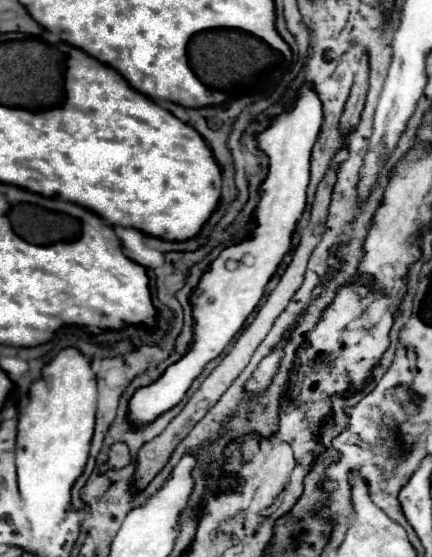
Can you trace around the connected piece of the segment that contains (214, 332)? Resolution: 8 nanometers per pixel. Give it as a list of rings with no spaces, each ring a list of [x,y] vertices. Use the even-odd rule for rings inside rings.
[[[302,85],[296,91],[296,99],[292,107],[276,117],[272,117],[270,125],[256,133],[258,149],[268,155],[270,171],[260,185],[260,197],[254,211],[254,229],[250,237],[230,245],[220,253],[202,273],[190,303],[192,303],[192,343],[180,361],[166,367],[166,371],[150,385],[136,389],[132,399],[128,401],[128,415],[132,429],[140,429],[142,425],[150,425],[162,413],[176,407],[192,381],[202,373],[204,365],[216,359],[224,347],[232,341],[232,337],[242,329],[246,317],[256,309],[266,283],[276,273],[282,257],[290,249],[290,237],[304,213],[306,207],[306,187],[310,179],[310,151],[316,141],[322,123],[322,103],[312,85]]]

